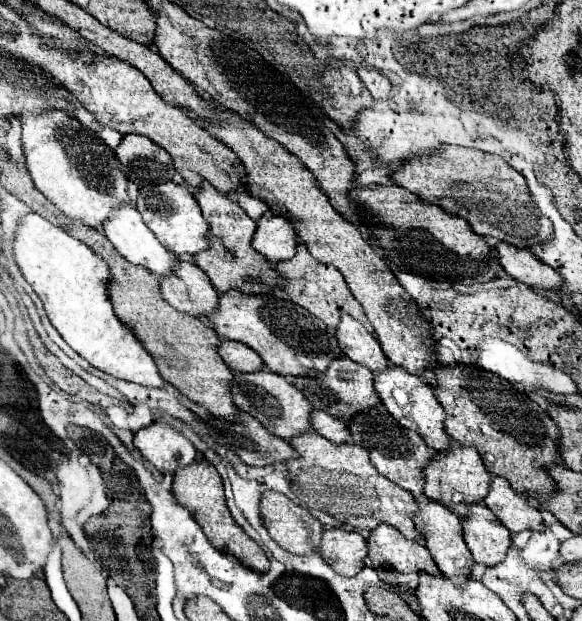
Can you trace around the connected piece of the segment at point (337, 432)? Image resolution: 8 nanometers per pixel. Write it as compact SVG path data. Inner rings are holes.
M313 412L313 428L317 434L329 438L331 442L335 444L347 444L351 442L349 440L349 428L345 426L343 420L337 420L335 416L331 414L325 414L325 412Z

